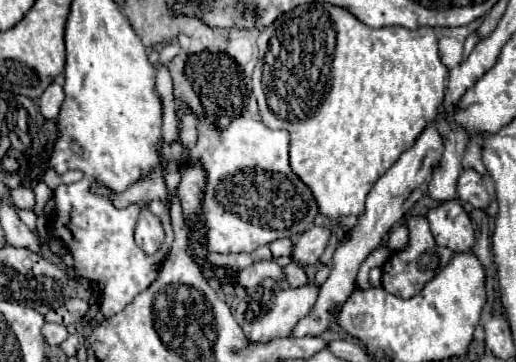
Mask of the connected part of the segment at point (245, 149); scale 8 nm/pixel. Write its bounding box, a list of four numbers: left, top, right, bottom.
[91,113,319,253]

